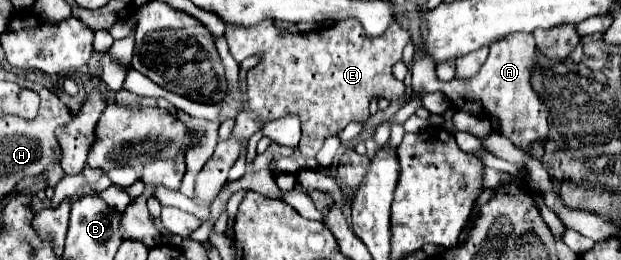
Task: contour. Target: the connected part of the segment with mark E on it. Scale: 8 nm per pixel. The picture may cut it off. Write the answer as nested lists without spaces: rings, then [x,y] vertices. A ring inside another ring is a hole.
[[[348,17],[340,19],[332,27],[320,27],[310,33],[298,33],[298,35],[282,35],[284,27],[276,27],[274,23],[258,23],[256,27],[226,27],[226,41],[230,47],[230,53],[236,61],[244,61],[250,55],[262,55],[262,63],[248,71],[248,103],[236,117],[234,133],[228,141],[220,141],[216,145],[214,155],[208,159],[204,169],[198,173],[196,179],[196,199],[204,205],[212,205],[218,193],[222,191],[228,171],[234,165],[234,161],[240,155],[240,137],[250,137],[256,133],[256,129],[262,123],[280,119],[288,113],[298,115],[302,121],[302,139],[300,139],[300,153],[304,157],[316,157],[316,153],[322,149],[322,143],[326,137],[338,135],[348,123],[364,123],[370,113],[368,105],[374,95],[380,95],[388,101],[404,101],[404,83],[398,81],[392,75],[394,63],[402,59],[402,51],[406,43],[410,41],[410,31],[398,23],[392,21],[390,27],[380,37],[366,35],[364,27],[358,23],[358,19]]]

